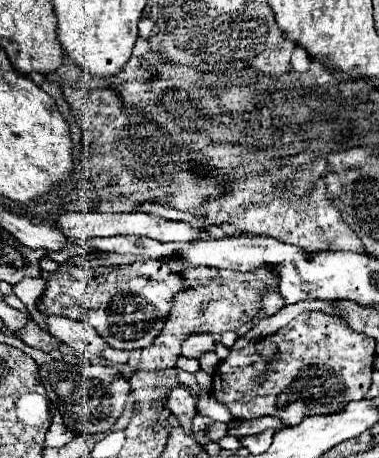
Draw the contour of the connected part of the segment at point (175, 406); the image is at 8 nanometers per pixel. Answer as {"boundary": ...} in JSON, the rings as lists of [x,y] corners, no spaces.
{"boundary":[[[180,385],[174,387],[168,397],[166,397],[166,407],[170,409],[170,413],[176,415],[176,419],[180,421],[180,425],[184,429],[192,429],[192,417],[196,413],[196,401],[192,397],[192,393],[188,391],[188,387]]]}

